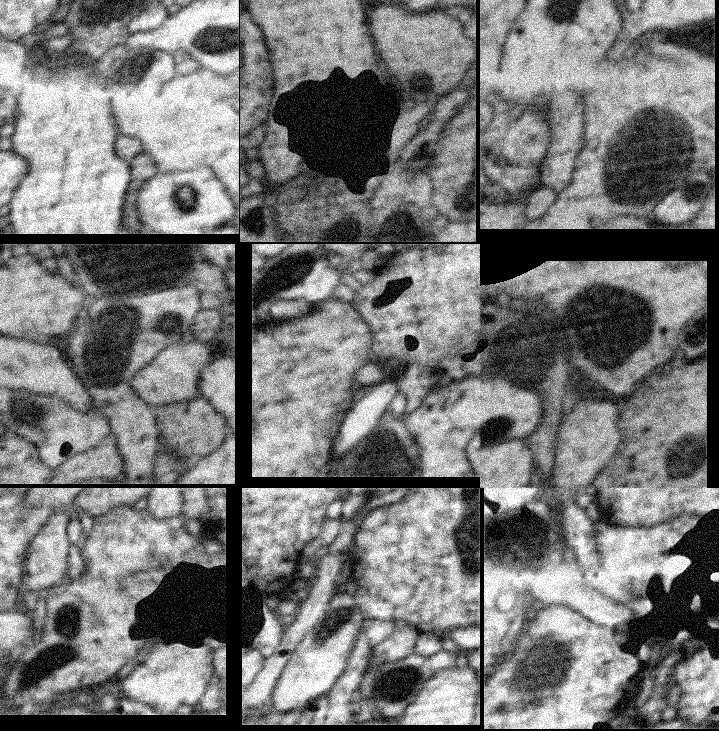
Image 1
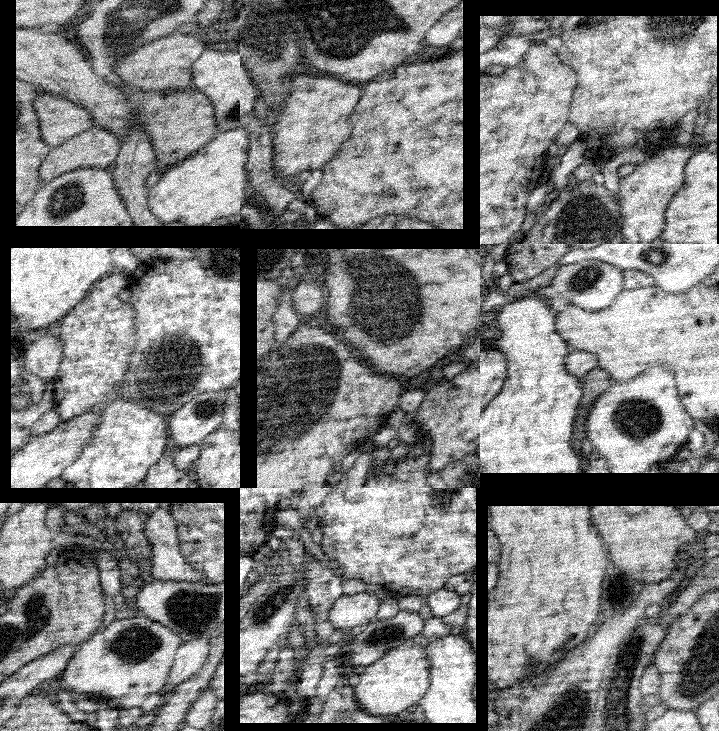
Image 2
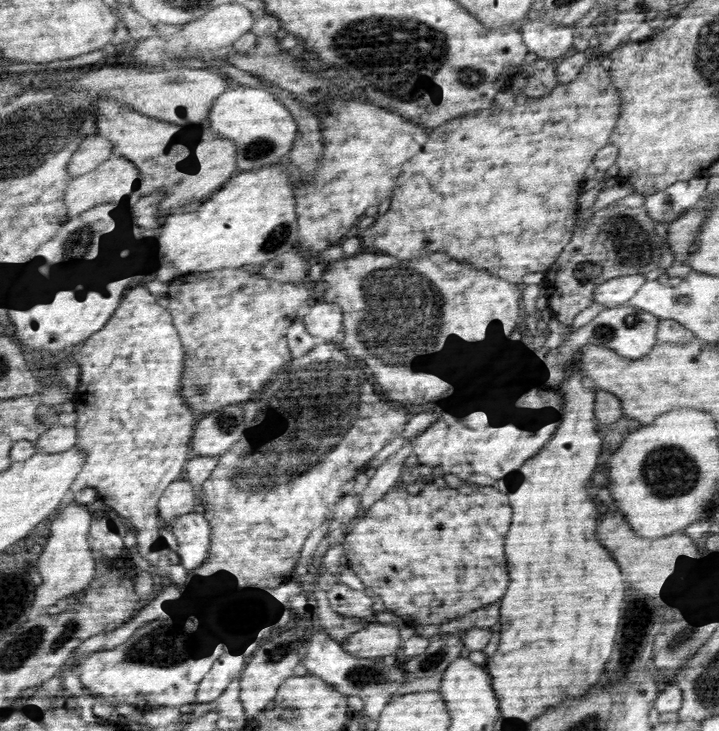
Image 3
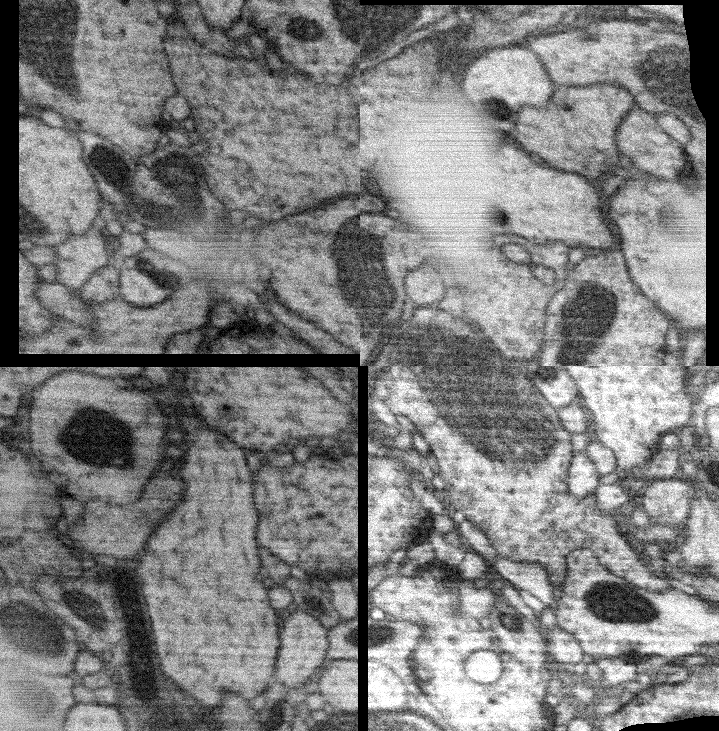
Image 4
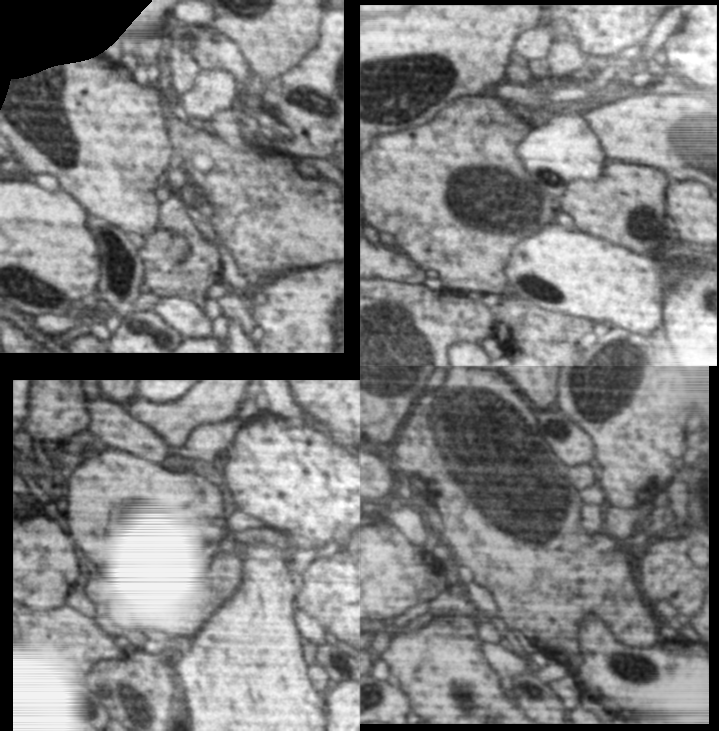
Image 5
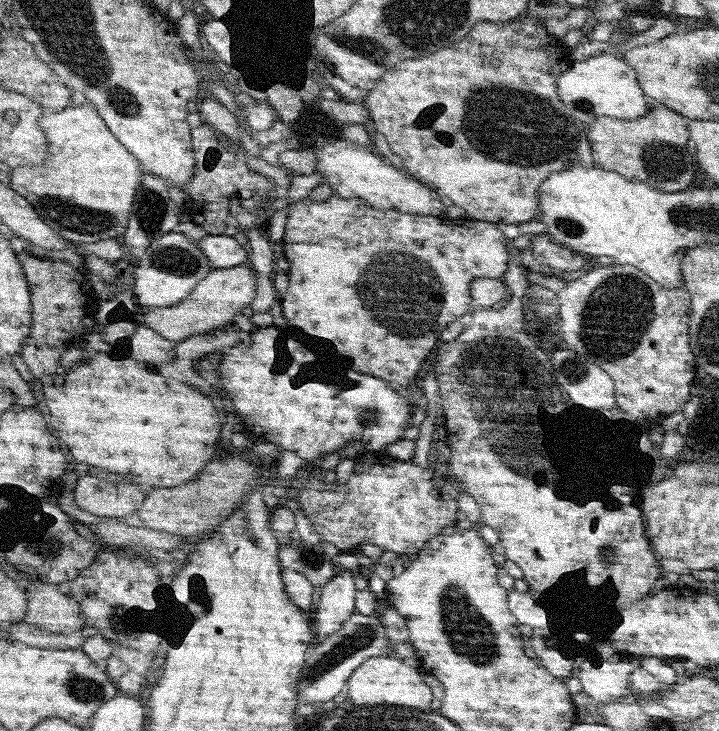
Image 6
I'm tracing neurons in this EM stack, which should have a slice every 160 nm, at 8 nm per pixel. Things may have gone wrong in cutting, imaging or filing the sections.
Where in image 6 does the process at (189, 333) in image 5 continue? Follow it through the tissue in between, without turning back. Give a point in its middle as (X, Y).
(224, 252)

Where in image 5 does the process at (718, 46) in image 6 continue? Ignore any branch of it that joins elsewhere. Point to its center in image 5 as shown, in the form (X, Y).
(687, 137)

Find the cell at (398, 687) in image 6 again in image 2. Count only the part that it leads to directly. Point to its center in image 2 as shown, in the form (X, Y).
(400, 678)

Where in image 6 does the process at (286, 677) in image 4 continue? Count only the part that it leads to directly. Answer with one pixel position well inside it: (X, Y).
(339, 599)

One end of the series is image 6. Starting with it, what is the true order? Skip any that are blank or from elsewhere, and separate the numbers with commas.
6, 5, 4, 3, 2, 1

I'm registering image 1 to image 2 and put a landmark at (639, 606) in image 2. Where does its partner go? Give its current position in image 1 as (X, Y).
(412, 122)

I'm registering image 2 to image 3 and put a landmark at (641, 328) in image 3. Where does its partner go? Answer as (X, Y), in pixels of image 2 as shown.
(598, 280)

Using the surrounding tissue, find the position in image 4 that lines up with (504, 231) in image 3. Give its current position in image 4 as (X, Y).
(266, 176)

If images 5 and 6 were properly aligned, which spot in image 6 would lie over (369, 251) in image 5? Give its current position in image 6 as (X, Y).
(381, 172)

